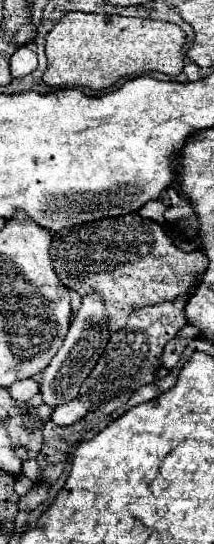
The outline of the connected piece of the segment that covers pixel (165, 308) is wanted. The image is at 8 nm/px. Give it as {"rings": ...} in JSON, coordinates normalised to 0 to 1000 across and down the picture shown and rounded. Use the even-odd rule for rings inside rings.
{"rings":[[[846,542],[846,550],[818,550],[808,557],[752,557],[743,564],[678,564],[659,572],[621,572],[603,594],[509,623],[472,660],[435,675],[425,689],[388,700],[369,715],[379,722],[322,741],[257,748],[238,774],[285,785],[341,781],[416,756],[556,730],[565,722],[631,719],[687,704],[715,704],[724,682],[752,675],[752,645],[771,631],[799,627],[827,616],[827,608],[874,597],[864,557],[874,557],[874,542]]]}

